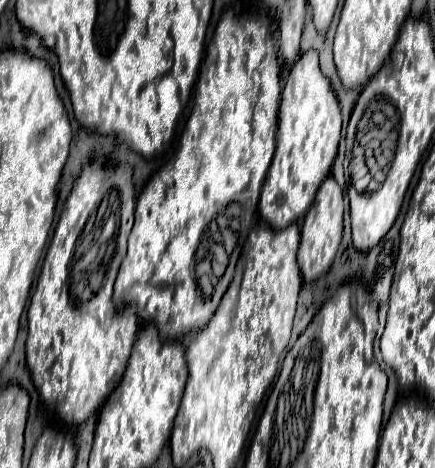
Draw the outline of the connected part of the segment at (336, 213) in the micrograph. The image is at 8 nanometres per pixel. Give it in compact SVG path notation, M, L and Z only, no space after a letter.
M328 177L322 187L316 193L316 199L312 207L308 209L302 225L302 239L300 239L300 249L298 249L298 265L302 271L302 277L306 283L316 281L322 277L330 265L332 259L338 251L340 239L342 239L342 215L344 215L344 201L342 201L342 189L334 181L334 177Z

